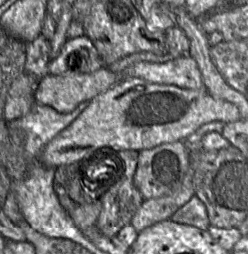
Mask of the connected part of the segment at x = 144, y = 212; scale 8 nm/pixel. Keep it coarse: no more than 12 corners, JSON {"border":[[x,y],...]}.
{"border":[[191,168],[170,195],[144,200],[130,225],[139,233],[170,220],[194,196]]}

